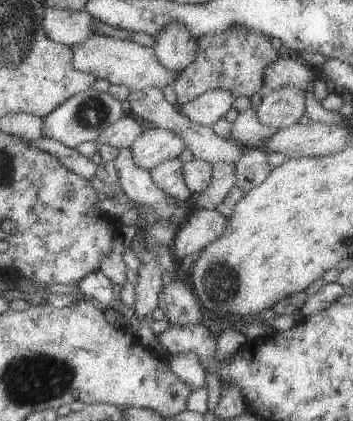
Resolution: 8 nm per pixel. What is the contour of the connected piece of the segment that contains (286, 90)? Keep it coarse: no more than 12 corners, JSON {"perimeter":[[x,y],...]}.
{"perimeter":[[286,84],[264,95],[262,124],[279,131],[305,114],[304,90]]}

